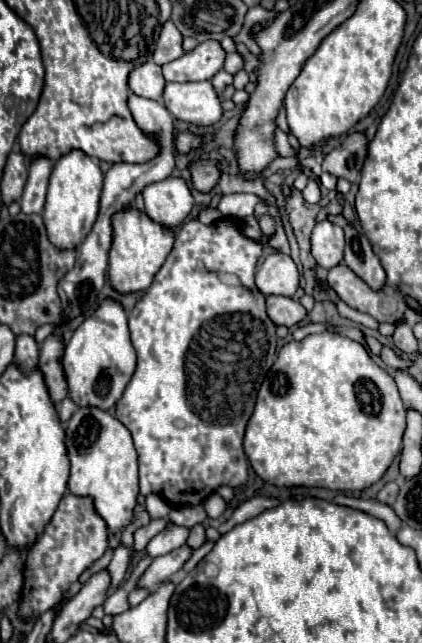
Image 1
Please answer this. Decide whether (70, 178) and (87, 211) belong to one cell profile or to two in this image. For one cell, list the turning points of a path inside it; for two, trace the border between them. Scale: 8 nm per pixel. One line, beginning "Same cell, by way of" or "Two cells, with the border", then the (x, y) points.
Same cell, by way of (78, 194)

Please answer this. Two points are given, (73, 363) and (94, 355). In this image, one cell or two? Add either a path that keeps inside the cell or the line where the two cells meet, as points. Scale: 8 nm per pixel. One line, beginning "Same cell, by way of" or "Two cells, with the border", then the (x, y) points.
Same cell, by way of (83, 359)

